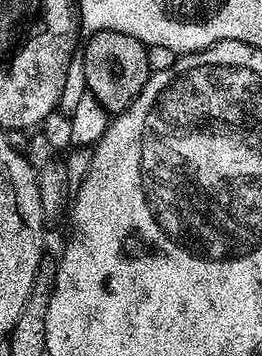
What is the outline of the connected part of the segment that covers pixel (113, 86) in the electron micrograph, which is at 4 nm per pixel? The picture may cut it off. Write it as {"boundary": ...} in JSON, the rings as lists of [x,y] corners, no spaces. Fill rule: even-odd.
{"boundary":[[[103,29],[91,34],[86,49],[83,48],[85,83],[87,92],[102,103],[109,115],[124,113],[138,99],[142,87],[146,87],[150,76],[148,50],[140,40],[124,32],[110,32]]]}

